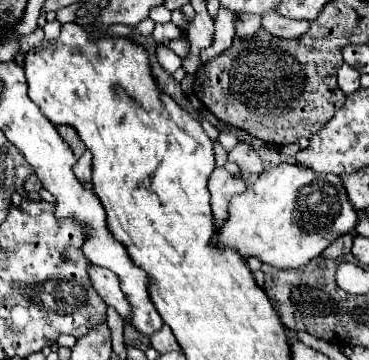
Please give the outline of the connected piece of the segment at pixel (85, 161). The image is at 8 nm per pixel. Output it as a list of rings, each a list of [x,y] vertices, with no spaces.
[[[87,150],[81,158],[79,158],[79,162],[73,166],[73,172],[75,172],[75,176],[81,180],[81,184],[87,188],[87,190],[93,190],[93,184],[91,184],[91,158],[93,158],[93,154]]]

